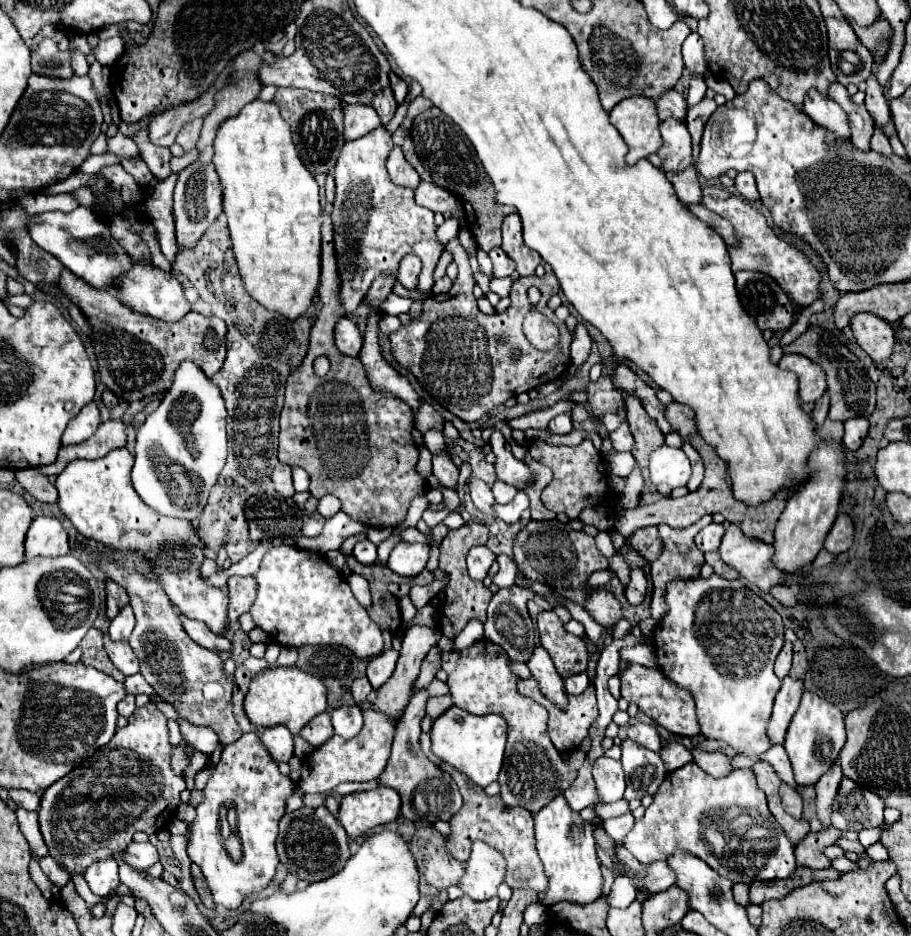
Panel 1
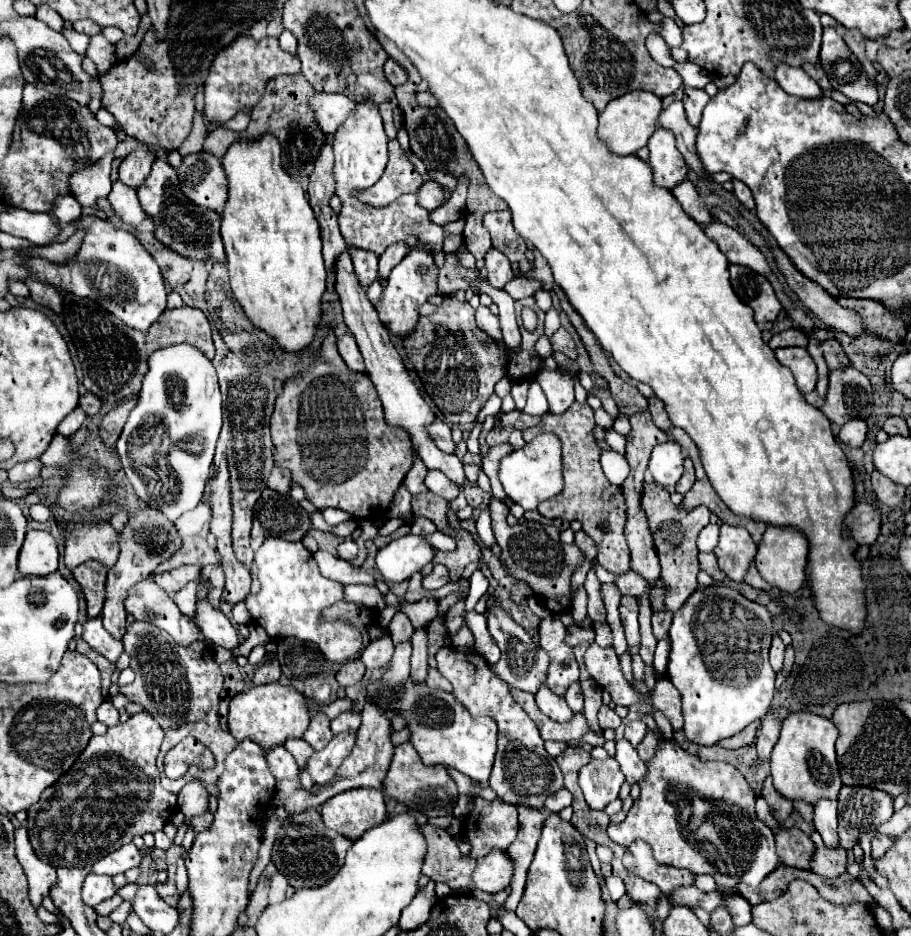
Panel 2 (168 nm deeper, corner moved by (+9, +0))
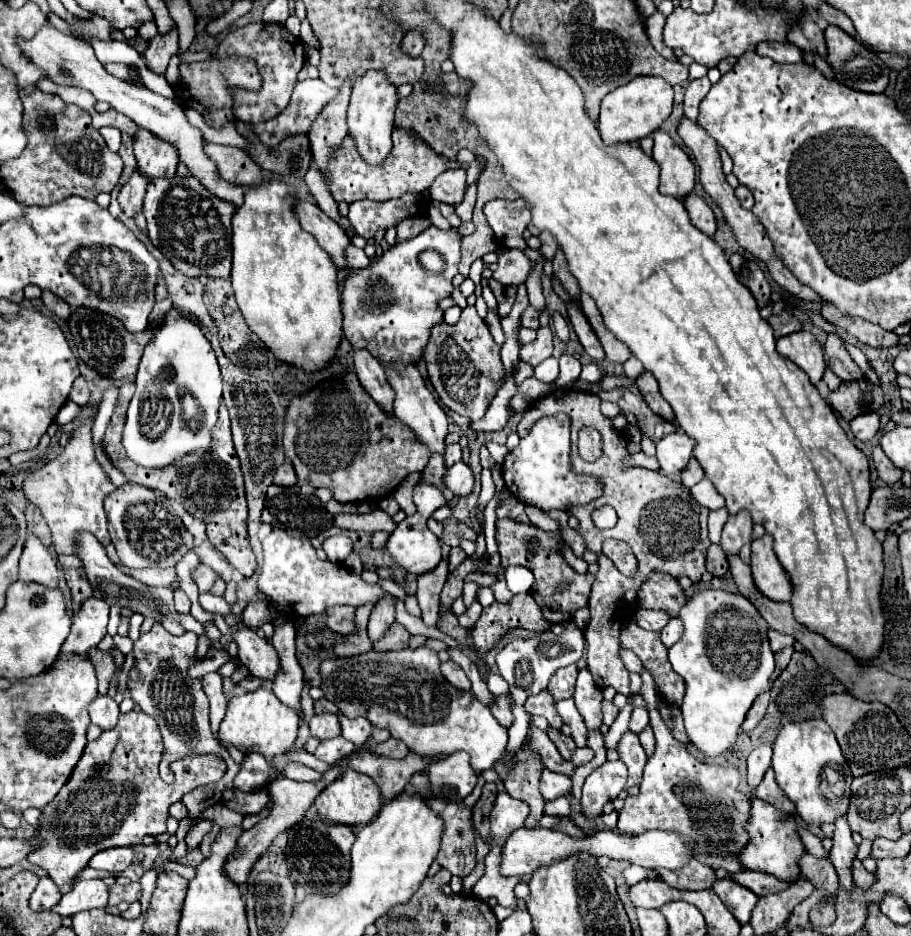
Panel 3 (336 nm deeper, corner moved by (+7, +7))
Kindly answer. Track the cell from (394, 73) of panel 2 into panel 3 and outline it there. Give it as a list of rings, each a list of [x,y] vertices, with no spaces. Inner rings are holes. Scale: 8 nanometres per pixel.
[[[412,29],[410,33],[404,35],[402,39],[402,49],[404,53],[412,55],[412,57],[418,57],[424,49],[424,37],[422,37],[422,31],[420,29]]]

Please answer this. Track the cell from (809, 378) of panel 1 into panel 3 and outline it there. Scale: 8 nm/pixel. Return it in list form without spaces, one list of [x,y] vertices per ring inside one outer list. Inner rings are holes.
[[[798,331],[790,333],[786,337],[778,339],[778,353],[794,361],[804,373],[810,377],[810,381],[816,385],[826,369],[824,363],[824,349],[820,341],[810,331]]]

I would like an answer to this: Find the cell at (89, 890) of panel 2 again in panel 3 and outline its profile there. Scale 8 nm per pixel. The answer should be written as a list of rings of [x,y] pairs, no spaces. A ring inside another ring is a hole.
[[[88,879],[74,885],[74,889],[66,895],[62,895],[60,903],[54,905],[52,911],[56,911],[62,917],[72,917],[74,913],[94,909],[94,907],[106,907],[108,903],[108,887],[100,879]]]

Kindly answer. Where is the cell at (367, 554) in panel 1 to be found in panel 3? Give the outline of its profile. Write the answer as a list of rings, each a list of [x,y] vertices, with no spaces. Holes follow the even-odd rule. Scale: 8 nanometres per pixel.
[[[334,535],[324,541],[324,551],[330,561],[342,563],[352,553],[352,541],[346,535]]]

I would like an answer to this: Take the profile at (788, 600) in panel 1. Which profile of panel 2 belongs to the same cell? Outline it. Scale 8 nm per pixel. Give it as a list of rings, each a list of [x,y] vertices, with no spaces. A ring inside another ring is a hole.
[[[750,566],[750,572],[748,572],[748,578],[746,578],[746,584],[750,584],[750,586],[756,588],[756,590],[772,590],[772,584],[764,582],[762,576],[760,576],[760,572],[758,572],[754,566]]]

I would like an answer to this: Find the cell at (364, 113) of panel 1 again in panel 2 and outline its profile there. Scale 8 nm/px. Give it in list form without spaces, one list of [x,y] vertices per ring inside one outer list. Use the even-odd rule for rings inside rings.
[[[316,92],[310,104],[312,104],[312,110],[316,114],[320,128],[326,134],[336,132],[340,124],[344,124],[344,120],[350,116],[352,108],[356,108],[356,102],[348,100],[348,96],[340,96],[340,94],[332,96],[326,92]]]

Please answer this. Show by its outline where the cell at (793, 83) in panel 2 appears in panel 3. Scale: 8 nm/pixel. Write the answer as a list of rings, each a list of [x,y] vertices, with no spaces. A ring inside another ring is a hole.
[[[770,41],[758,43],[756,53],[758,55],[768,55],[776,63],[800,63],[800,61],[804,61],[800,49],[792,43],[770,43]]]

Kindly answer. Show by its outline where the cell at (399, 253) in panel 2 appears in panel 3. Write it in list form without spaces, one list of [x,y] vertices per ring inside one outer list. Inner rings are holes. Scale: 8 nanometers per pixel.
[[[424,215],[406,217],[406,221],[400,221],[398,223],[398,241],[408,239],[408,237],[414,237],[414,235],[418,235],[420,231],[424,231],[430,225],[432,225],[432,221],[428,217],[424,217]]]

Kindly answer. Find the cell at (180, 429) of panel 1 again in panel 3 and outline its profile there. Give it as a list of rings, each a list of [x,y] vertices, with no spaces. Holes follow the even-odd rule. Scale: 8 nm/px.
[[[172,307],[164,315],[162,325],[154,331],[154,339],[146,345],[136,373],[136,393],[128,405],[128,417],[122,435],[128,457],[142,467],[166,467],[194,449],[208,449],[210,429],[216,425],[220,399],[222,377],[210,341],[202,329],[182,313],[182,309]]]

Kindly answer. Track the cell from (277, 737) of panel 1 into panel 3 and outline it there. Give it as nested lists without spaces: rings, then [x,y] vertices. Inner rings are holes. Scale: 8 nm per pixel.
[[[290,763],[284,769],[284,777],[292,779],[292,781],[320,781],[322,773],[306,767],[306,765],[298,765],[298,763]]]

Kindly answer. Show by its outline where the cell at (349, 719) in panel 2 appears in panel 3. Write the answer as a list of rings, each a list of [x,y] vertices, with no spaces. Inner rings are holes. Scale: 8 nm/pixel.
[[[338,715],[340,717],[340,723],[342,723],[342,735],[352,741],[356,747],[364,747],[370,733],[372,733],[372,725],[370,721],[358,717],[358,719],[348,719],[344,715]]]

